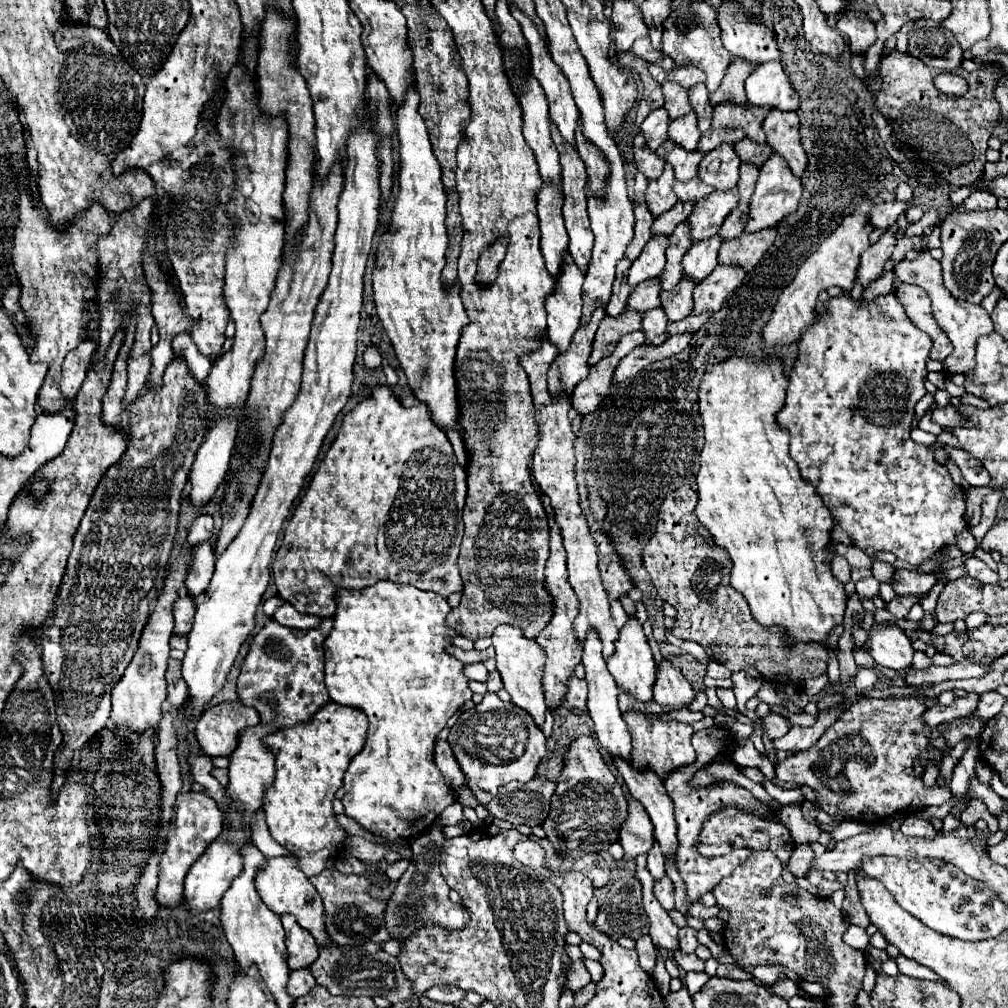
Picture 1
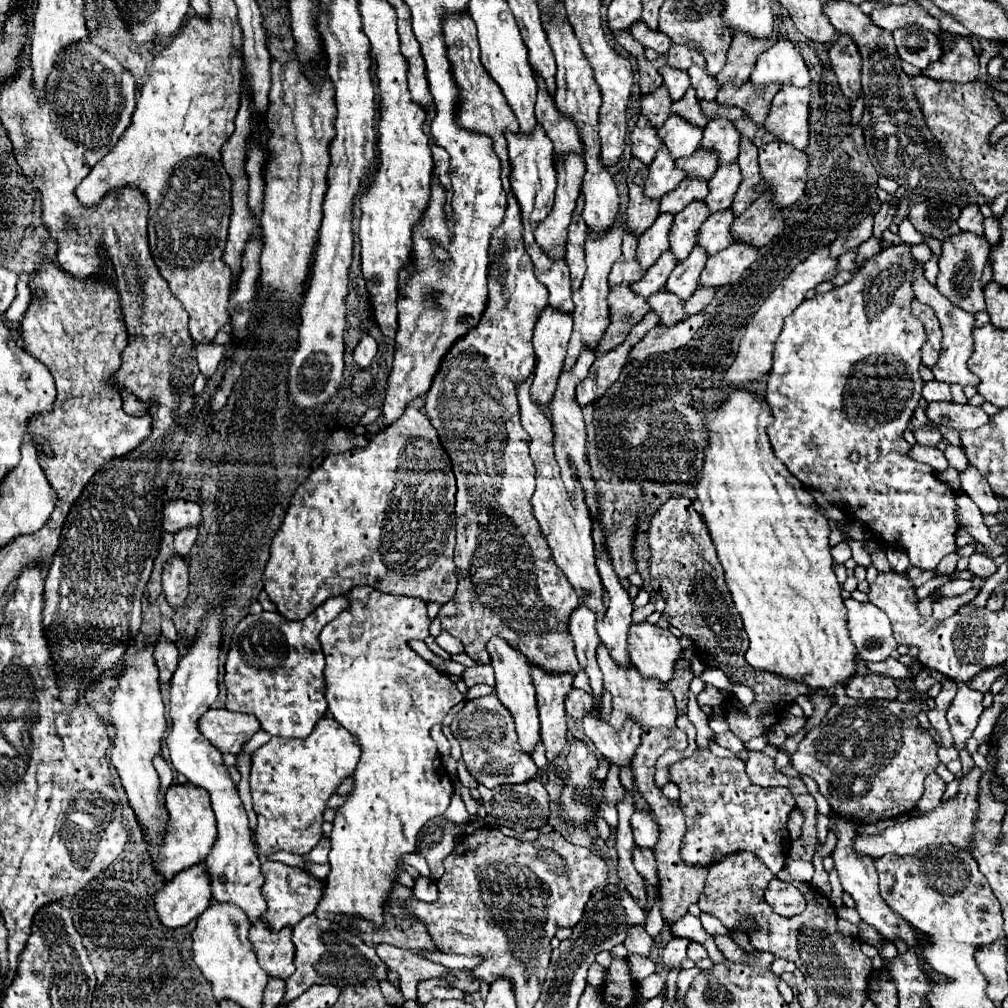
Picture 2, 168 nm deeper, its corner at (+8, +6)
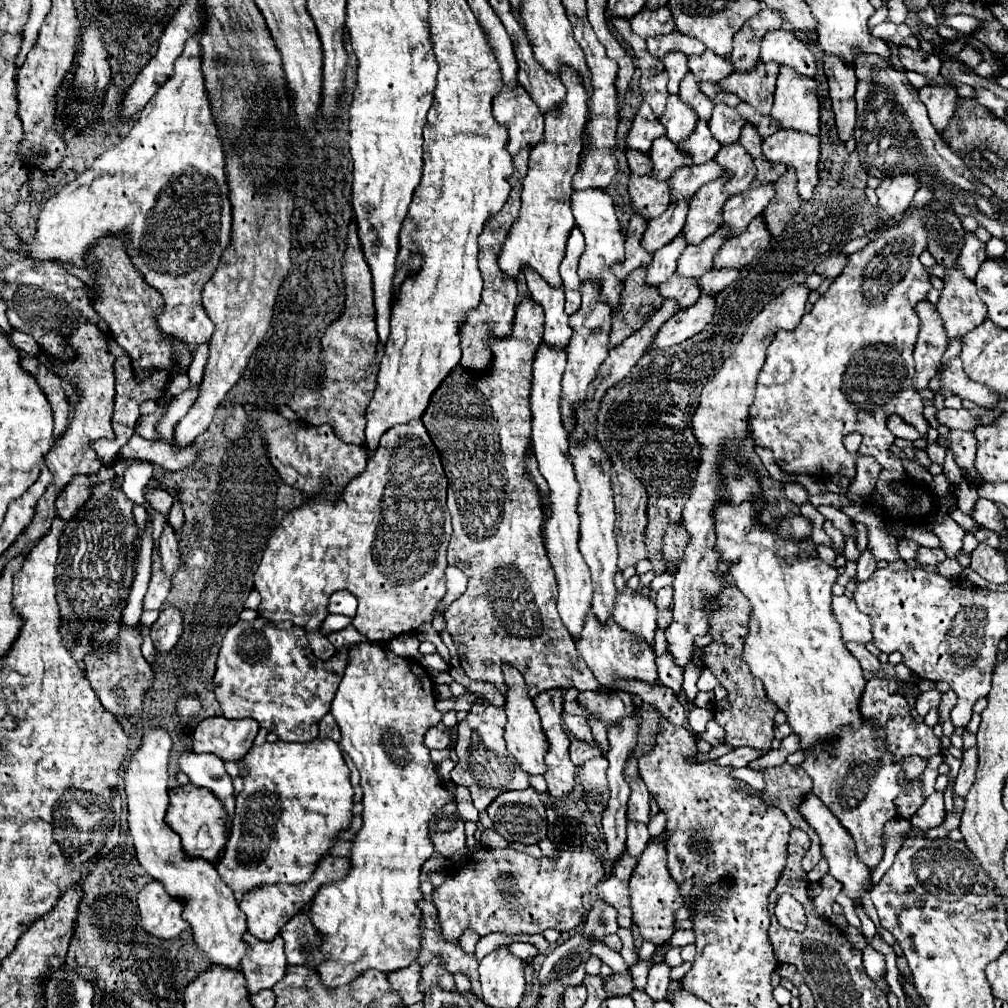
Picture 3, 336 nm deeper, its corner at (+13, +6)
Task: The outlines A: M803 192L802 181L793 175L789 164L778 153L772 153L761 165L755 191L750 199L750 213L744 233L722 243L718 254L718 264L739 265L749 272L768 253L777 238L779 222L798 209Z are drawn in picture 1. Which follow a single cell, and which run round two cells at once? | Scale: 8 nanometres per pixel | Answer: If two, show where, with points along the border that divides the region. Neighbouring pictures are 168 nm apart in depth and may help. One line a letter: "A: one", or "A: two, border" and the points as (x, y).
A: two, border (775, 227), (770, 226), (754, 232), (744, 232)

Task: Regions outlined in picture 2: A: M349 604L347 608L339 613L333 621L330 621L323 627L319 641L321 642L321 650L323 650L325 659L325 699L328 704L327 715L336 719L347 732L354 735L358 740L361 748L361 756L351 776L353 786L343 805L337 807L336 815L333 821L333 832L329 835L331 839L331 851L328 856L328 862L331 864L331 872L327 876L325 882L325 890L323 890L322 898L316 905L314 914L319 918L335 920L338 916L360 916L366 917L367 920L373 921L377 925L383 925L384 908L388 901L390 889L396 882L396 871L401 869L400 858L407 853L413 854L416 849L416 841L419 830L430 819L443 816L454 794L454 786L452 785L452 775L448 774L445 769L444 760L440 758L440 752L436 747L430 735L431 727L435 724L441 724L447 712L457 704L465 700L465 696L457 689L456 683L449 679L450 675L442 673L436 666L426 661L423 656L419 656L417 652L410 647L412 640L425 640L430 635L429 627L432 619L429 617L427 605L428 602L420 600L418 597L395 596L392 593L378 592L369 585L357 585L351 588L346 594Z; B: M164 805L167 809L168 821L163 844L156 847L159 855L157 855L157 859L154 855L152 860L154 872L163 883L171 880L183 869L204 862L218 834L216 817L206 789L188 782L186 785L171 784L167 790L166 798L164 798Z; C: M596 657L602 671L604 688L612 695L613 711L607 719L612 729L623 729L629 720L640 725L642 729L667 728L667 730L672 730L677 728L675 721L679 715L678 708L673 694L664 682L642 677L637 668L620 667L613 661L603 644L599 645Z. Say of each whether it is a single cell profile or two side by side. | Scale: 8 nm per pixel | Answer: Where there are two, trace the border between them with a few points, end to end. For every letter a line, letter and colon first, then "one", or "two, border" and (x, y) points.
A: one
B: one
C: one

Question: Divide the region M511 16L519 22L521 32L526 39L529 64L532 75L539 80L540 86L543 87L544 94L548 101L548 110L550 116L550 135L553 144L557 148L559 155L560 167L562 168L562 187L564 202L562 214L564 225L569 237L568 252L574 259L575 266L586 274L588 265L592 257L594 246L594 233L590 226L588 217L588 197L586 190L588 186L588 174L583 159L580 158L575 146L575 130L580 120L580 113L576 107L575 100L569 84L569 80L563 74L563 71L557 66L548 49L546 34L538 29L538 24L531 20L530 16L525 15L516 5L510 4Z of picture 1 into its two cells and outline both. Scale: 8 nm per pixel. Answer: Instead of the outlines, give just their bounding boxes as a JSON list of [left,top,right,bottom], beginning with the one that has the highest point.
[[510,4,580,146],[550,121,594,274]]

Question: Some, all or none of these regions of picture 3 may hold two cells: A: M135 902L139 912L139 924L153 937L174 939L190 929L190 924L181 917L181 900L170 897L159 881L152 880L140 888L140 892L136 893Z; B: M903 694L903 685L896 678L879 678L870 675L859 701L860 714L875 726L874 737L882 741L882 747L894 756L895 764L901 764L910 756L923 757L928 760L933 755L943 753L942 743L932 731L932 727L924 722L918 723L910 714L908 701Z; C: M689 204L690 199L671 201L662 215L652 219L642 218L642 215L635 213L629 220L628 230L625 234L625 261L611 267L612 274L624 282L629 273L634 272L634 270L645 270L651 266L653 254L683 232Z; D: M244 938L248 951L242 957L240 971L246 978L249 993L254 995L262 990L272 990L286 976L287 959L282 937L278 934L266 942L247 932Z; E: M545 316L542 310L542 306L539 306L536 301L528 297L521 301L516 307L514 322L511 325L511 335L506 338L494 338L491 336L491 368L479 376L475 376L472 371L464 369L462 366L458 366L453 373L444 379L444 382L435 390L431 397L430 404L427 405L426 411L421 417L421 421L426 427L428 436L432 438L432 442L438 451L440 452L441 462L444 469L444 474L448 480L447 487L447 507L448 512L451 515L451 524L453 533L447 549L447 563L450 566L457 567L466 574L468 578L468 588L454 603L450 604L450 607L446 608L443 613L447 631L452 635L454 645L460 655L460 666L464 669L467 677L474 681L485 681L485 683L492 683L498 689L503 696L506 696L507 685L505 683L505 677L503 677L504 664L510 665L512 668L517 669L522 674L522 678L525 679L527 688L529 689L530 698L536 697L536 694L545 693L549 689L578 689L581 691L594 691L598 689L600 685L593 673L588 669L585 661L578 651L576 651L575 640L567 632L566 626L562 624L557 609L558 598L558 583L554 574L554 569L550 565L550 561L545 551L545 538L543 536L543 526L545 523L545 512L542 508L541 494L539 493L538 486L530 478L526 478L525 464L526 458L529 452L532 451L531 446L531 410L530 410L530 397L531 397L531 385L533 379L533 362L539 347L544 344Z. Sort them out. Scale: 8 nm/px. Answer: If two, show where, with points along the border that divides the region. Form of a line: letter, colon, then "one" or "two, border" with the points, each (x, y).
A: one
B: one
C: two, border (649, 219), (642, 235), (641, 244), (652, 254)
D: one
E: one

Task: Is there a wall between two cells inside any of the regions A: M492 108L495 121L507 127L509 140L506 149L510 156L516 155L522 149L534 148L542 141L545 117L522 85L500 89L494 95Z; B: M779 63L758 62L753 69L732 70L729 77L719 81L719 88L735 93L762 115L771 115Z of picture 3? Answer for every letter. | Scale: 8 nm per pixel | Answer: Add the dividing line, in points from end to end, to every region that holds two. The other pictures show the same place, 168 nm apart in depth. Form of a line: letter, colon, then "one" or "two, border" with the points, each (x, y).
A: one
B: one

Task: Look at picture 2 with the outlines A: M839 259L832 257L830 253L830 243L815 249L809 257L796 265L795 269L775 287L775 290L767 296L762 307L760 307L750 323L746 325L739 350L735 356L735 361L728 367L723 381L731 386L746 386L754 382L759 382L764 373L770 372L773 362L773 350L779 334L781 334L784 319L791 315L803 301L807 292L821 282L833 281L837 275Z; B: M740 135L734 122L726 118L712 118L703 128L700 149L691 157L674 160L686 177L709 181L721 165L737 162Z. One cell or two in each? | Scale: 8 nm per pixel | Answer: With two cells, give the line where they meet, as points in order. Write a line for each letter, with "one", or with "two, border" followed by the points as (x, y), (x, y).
A: one
B: two, border (700, 147), (712, 150), (717, 157), (717, 164), (719, 166)

